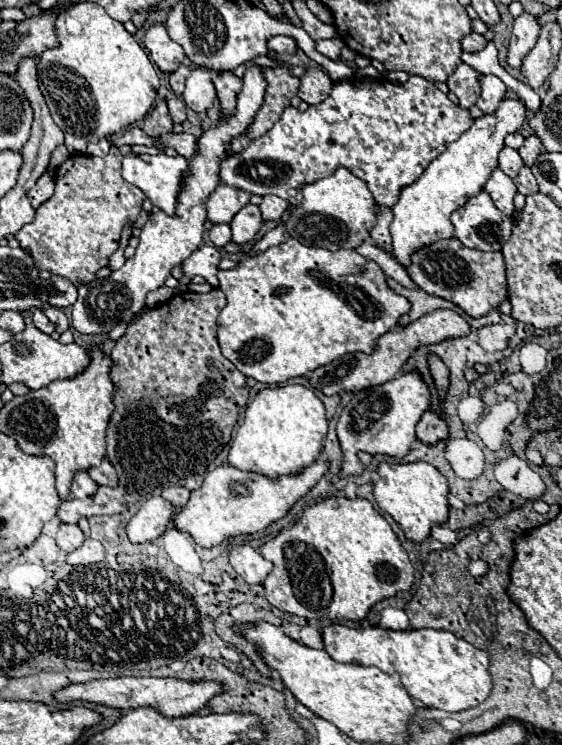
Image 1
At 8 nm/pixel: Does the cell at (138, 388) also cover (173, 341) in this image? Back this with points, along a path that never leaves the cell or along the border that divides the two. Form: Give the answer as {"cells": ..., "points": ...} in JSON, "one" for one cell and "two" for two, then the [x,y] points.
{"cells":"one","points":[[147,366]]}

